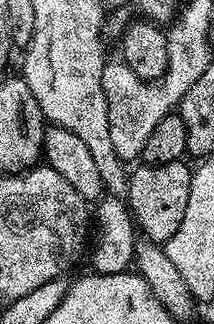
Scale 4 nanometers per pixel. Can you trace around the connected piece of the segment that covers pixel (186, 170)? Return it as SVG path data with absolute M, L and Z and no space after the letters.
M184 159L162 164L142 163L128 173L129 190L127 205L132 213L132 222L139 229L144 239L152 240L154 244L164 245L165 241L179 230L183 222L183 213L187 210L187 197L191 195L191 178L193 168L185 165Z

